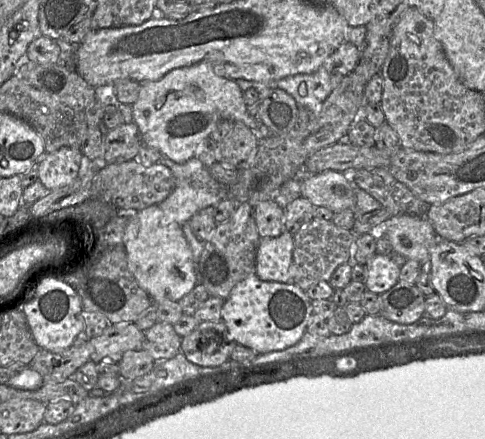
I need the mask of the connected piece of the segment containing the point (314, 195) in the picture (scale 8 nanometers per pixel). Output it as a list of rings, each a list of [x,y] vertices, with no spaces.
[[[326,170],[305,178],[301,182],[301,197],[308,199],[315,207],[326,207],[333,212],[345,209],[355,210],[356,186],[346,178],[343,172]]]

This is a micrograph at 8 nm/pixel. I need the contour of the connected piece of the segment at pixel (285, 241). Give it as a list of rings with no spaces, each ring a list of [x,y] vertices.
[[[284,230],[279,236],[261,238],[255,260],[255,274],[263,281],[291,282],[293,235]]]

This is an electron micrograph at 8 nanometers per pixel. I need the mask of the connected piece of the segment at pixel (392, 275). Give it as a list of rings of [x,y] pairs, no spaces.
[[[375,254],[367,263],[366,290],[381,295],[392,288],[400,276],[399,267],[389,256]]]

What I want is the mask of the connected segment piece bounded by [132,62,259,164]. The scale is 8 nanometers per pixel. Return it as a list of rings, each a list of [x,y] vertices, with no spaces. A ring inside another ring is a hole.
[[[201,62],[176,68],[159,80],[141,83],[138,99],[132,105],[133,122],[143,144],[182,164],[197,156],[201,144],[221,120],[242,122],[252,130],[259,126],[259,120],[248,114],[243,93],[235,80],[215,72],[215,64]]]

